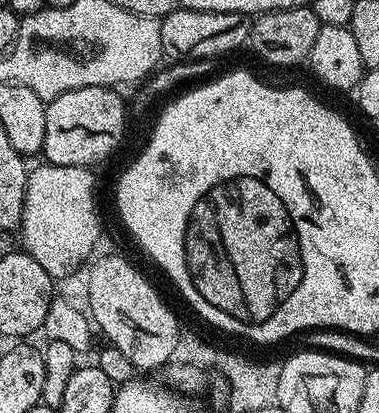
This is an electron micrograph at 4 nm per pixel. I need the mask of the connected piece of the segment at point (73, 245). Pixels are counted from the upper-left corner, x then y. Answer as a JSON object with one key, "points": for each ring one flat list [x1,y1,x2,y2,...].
{"points":[[45,162,28,172,22,221,18,228,19,246,46,273,57,281,87,264,92,249,102,233,100,215,96,212,96,179,86,167,67,167]]}

